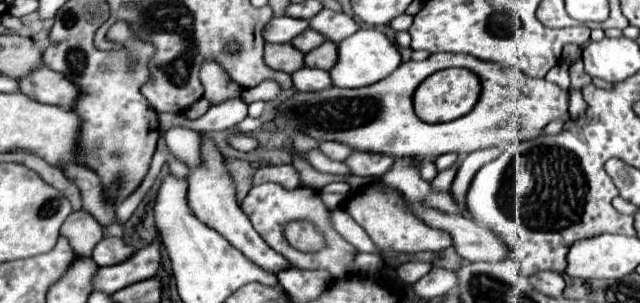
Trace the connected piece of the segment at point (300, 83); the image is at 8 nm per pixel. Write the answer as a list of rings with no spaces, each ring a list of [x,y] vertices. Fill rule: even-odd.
[[[302,67],[292,73],[292,83],[294,89],[298,91],[320,91],[332,85],[328,71],[324,69],[314,69],[314,67]]]

